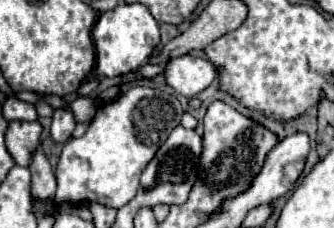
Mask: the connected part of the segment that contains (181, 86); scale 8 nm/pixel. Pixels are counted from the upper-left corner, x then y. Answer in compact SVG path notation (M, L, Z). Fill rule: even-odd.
M190 54L172 58L166 64L166 82L182 96L196 96L206 90L218 78L218 68L206 58L194 58Z

